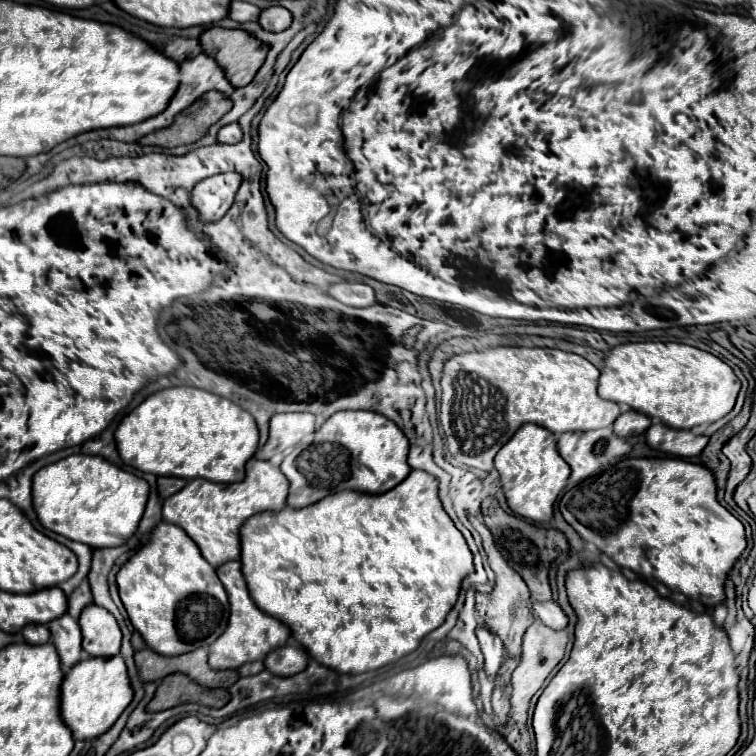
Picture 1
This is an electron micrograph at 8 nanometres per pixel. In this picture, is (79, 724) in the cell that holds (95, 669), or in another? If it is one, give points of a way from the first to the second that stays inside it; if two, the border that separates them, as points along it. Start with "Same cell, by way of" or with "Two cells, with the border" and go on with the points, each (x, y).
Same cell, by way of (97, 680), (85, 714), (83, 725)

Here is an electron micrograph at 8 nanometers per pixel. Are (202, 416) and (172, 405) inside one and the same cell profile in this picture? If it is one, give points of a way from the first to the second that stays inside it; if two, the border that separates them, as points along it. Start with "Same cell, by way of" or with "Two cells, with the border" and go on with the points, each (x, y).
Same cell, by way of (202, 413), (184, 416)

